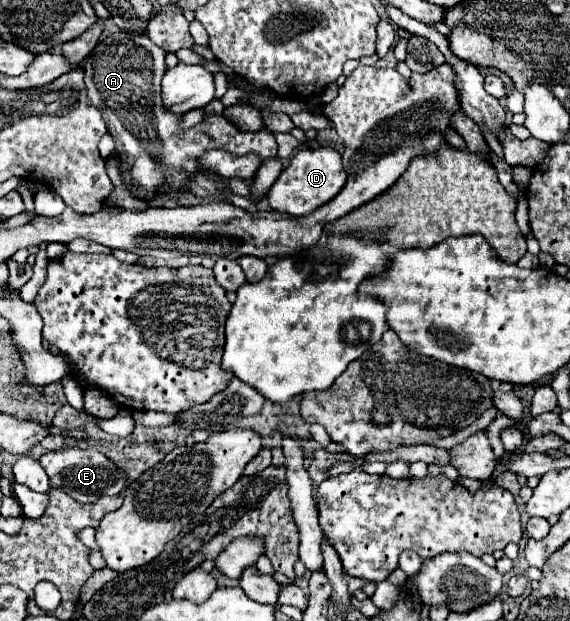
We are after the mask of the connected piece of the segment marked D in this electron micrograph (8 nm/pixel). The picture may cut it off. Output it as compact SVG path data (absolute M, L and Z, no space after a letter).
M331 146L303 148L291 158L289 166L279 174L279 178L267 192L267 200L273 210L279 210L291 216L305 216L315 208L327 204L329 200L333 200L345 186L345 180L347 180L347 172L335 148Z

